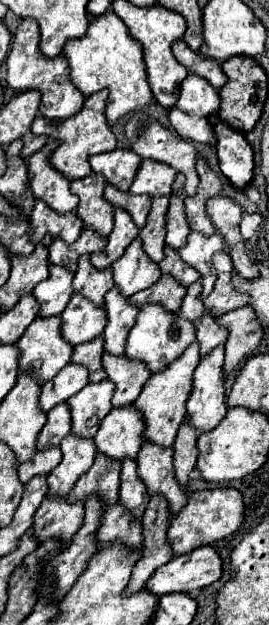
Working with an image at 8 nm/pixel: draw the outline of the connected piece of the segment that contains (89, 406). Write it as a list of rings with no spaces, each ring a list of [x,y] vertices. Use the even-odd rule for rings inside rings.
[[[109,380],[87,384],[81,392],[67,400],[73,418],[73,436],[93,438],[101,420],[111,412],[111,398],[115,386]]]

